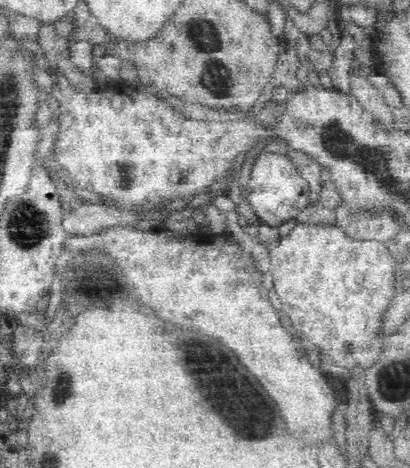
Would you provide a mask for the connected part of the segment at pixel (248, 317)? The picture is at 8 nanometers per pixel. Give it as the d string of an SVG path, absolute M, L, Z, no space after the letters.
M116 222L98 234L66 237L63 249L66 253L93 247L112 253L114 259L110 261L118 263L124 277L134 283L140 299L154 307L160 317L220 337L226 347L236 351L242 365L258 377L276 401L292 437L317 448L333 439L336 431L332 430L332 413L340 404L330 385L328 368L314 367L304 355L294 355L298 343L282 327L250 252L246 253L228 235L208 235L196 241L150 231L150 224L122 226Z

